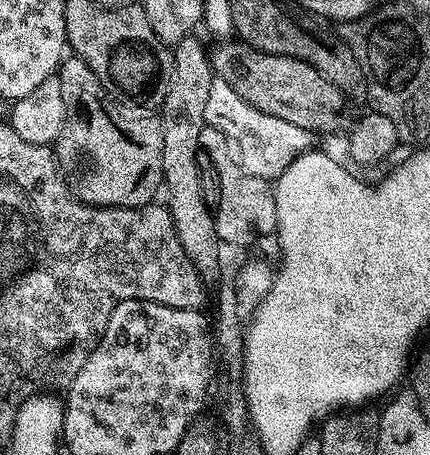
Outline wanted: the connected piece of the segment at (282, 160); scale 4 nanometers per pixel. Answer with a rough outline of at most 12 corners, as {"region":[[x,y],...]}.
{"region":[[213,77],[204,121],[240,167],[280,178],[314,136]]}

